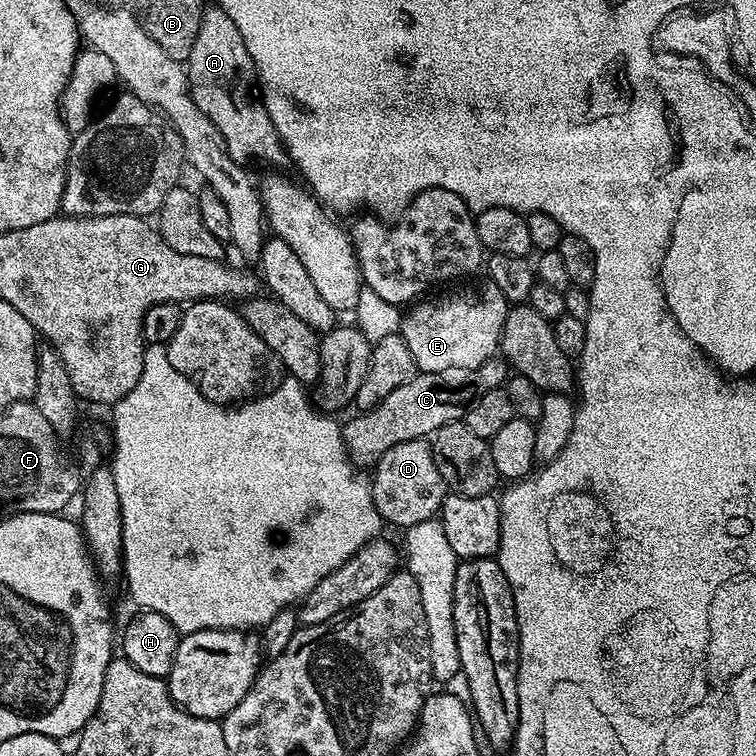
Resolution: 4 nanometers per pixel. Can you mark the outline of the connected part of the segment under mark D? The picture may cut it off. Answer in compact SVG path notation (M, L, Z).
M427 439L390 446L390 450L376 461L374 471L376 473L370 476L373 504L385 525L393 524L400 530L407 530L418 523L431 521L444 505L446 485Z

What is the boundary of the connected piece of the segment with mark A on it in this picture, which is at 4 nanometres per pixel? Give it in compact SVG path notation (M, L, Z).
M219 6L205 7L193 49L186 61L186 71L194 103L210 122L214 122L214 126L218 126L218 134L222 134L230 158L243 165L247 165L248 160L261 160L264 164L285 163L286 149L260 98L250 50L246 50L238 26L234 26Z

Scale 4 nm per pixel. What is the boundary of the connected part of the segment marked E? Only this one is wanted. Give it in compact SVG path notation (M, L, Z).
M483 283L436 296L433 300L421 299L403 313L399 335L403 336L406 346L410 346L410 354L414 354L420 372L473 368L497 355L510 305L498 286Z

